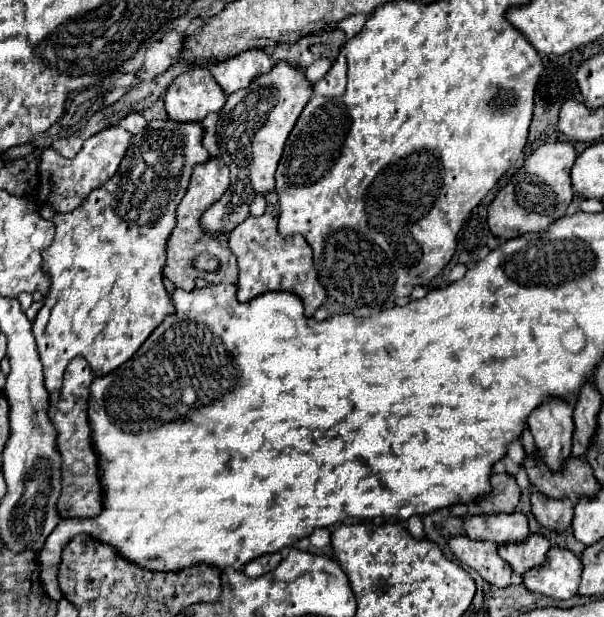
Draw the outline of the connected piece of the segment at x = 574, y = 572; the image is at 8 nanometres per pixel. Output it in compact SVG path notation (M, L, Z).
M552 544L544 564L540 564L538 568L532 568L530 572L524 572L522 580L530 592L566 600L566 598L572 598L578 590L580 570L582 570L582 564L576 554Z

